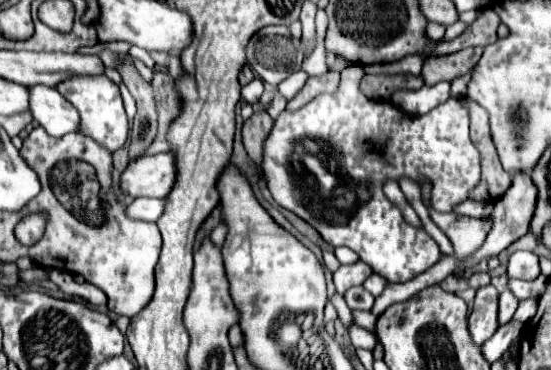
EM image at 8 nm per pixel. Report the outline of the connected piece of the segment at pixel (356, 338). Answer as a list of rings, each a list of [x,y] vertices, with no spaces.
[[[355,321],[349,325],[349,335],[351,335],[351,343],[355,345],[355,349],[373,349],[375,347],[375,335],[369,333],[367,329],[355,325]]]

